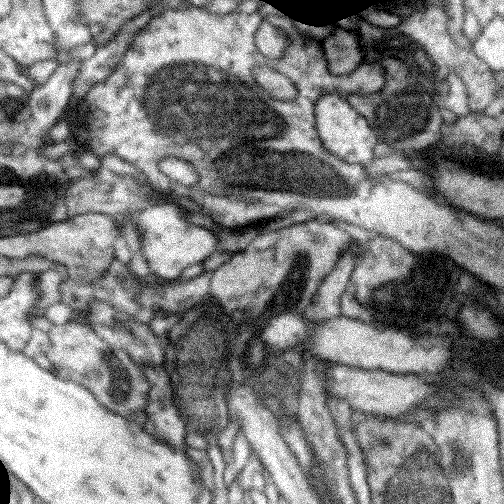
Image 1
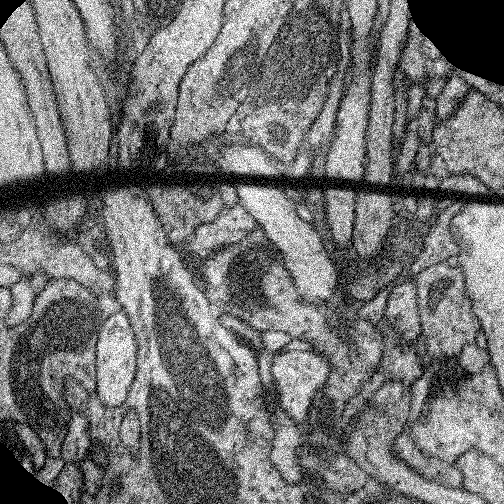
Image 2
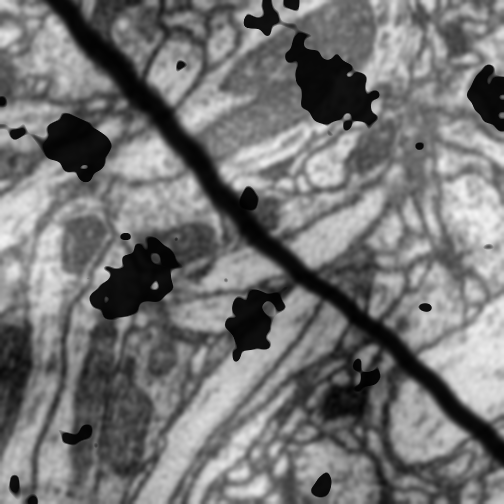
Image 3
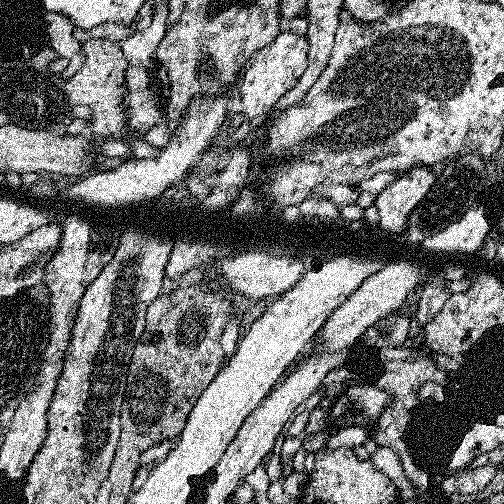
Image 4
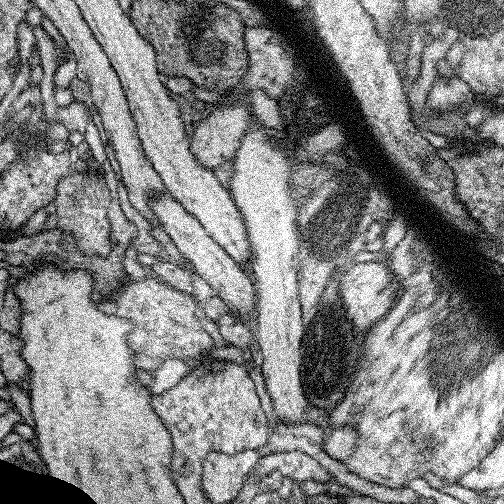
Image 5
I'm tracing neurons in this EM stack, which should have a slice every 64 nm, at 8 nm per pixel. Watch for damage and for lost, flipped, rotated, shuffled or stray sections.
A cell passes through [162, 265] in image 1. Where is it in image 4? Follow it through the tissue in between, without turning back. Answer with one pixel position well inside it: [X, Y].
[397, 203]

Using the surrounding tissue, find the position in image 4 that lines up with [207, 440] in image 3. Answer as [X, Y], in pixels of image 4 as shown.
[233, 433]

